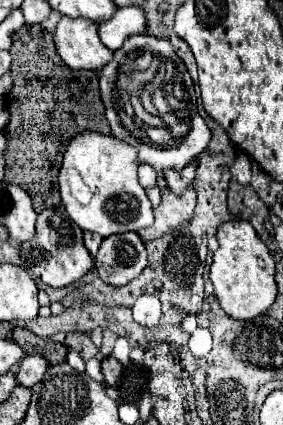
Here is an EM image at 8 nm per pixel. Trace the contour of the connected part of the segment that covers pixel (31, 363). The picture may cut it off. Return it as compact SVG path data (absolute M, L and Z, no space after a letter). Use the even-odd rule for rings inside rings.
M26 356L20 362L20 372L16 374L18 382L26 388L32 388L40 380L44 380L44 370L48 370L50 364L44 356Z

